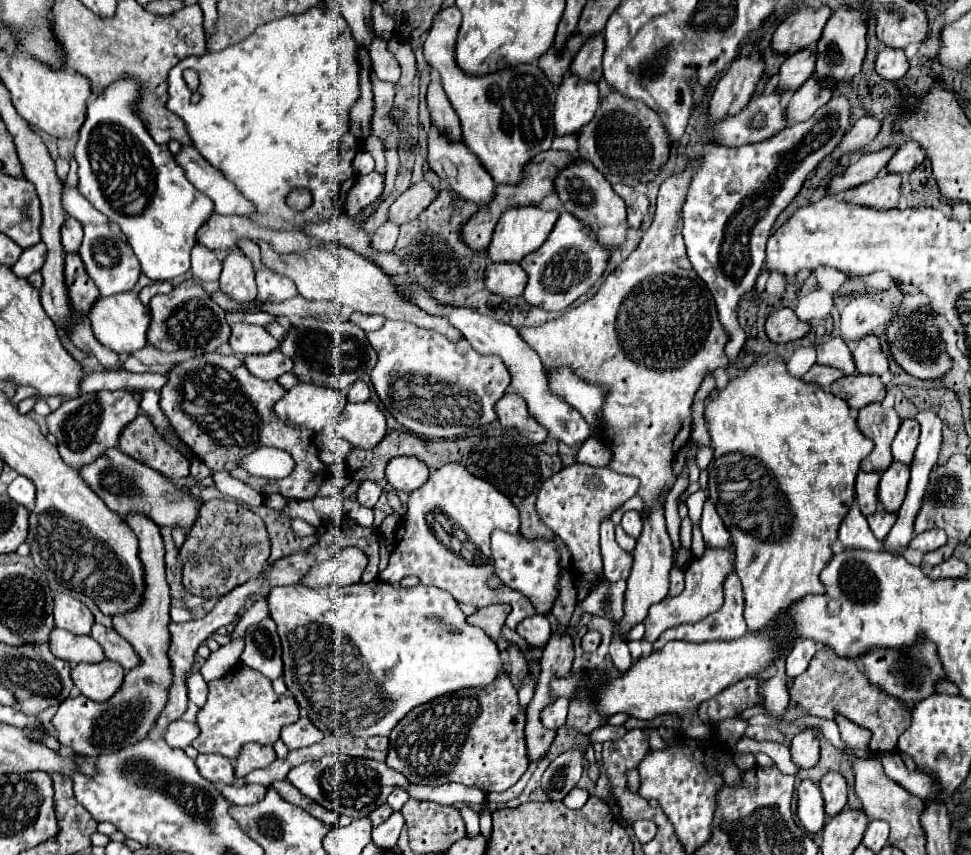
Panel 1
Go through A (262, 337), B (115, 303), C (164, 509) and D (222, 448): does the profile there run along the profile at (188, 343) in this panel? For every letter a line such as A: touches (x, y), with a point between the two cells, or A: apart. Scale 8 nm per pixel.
A: touches (230, 331)
B: touches (149, 323)
C: apart
D: touches (207, 353)

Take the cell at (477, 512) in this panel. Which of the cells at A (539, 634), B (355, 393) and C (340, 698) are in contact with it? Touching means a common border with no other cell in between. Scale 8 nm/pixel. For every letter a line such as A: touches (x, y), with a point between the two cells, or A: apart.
A: touches (523, 619)
B: apart
C: touches (442, 589)

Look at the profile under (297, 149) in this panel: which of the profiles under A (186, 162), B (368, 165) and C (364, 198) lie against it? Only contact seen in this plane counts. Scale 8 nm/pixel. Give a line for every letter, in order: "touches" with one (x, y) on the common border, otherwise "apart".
A: touches (226, 177)
B: touches (352, 160)
C: touches (347, 193)

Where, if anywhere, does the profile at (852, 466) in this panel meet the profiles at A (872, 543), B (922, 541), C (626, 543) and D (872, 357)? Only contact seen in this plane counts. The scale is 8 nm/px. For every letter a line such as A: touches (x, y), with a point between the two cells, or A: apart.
A: touches (843, 519)
B: apart
C: apart
D: apart

